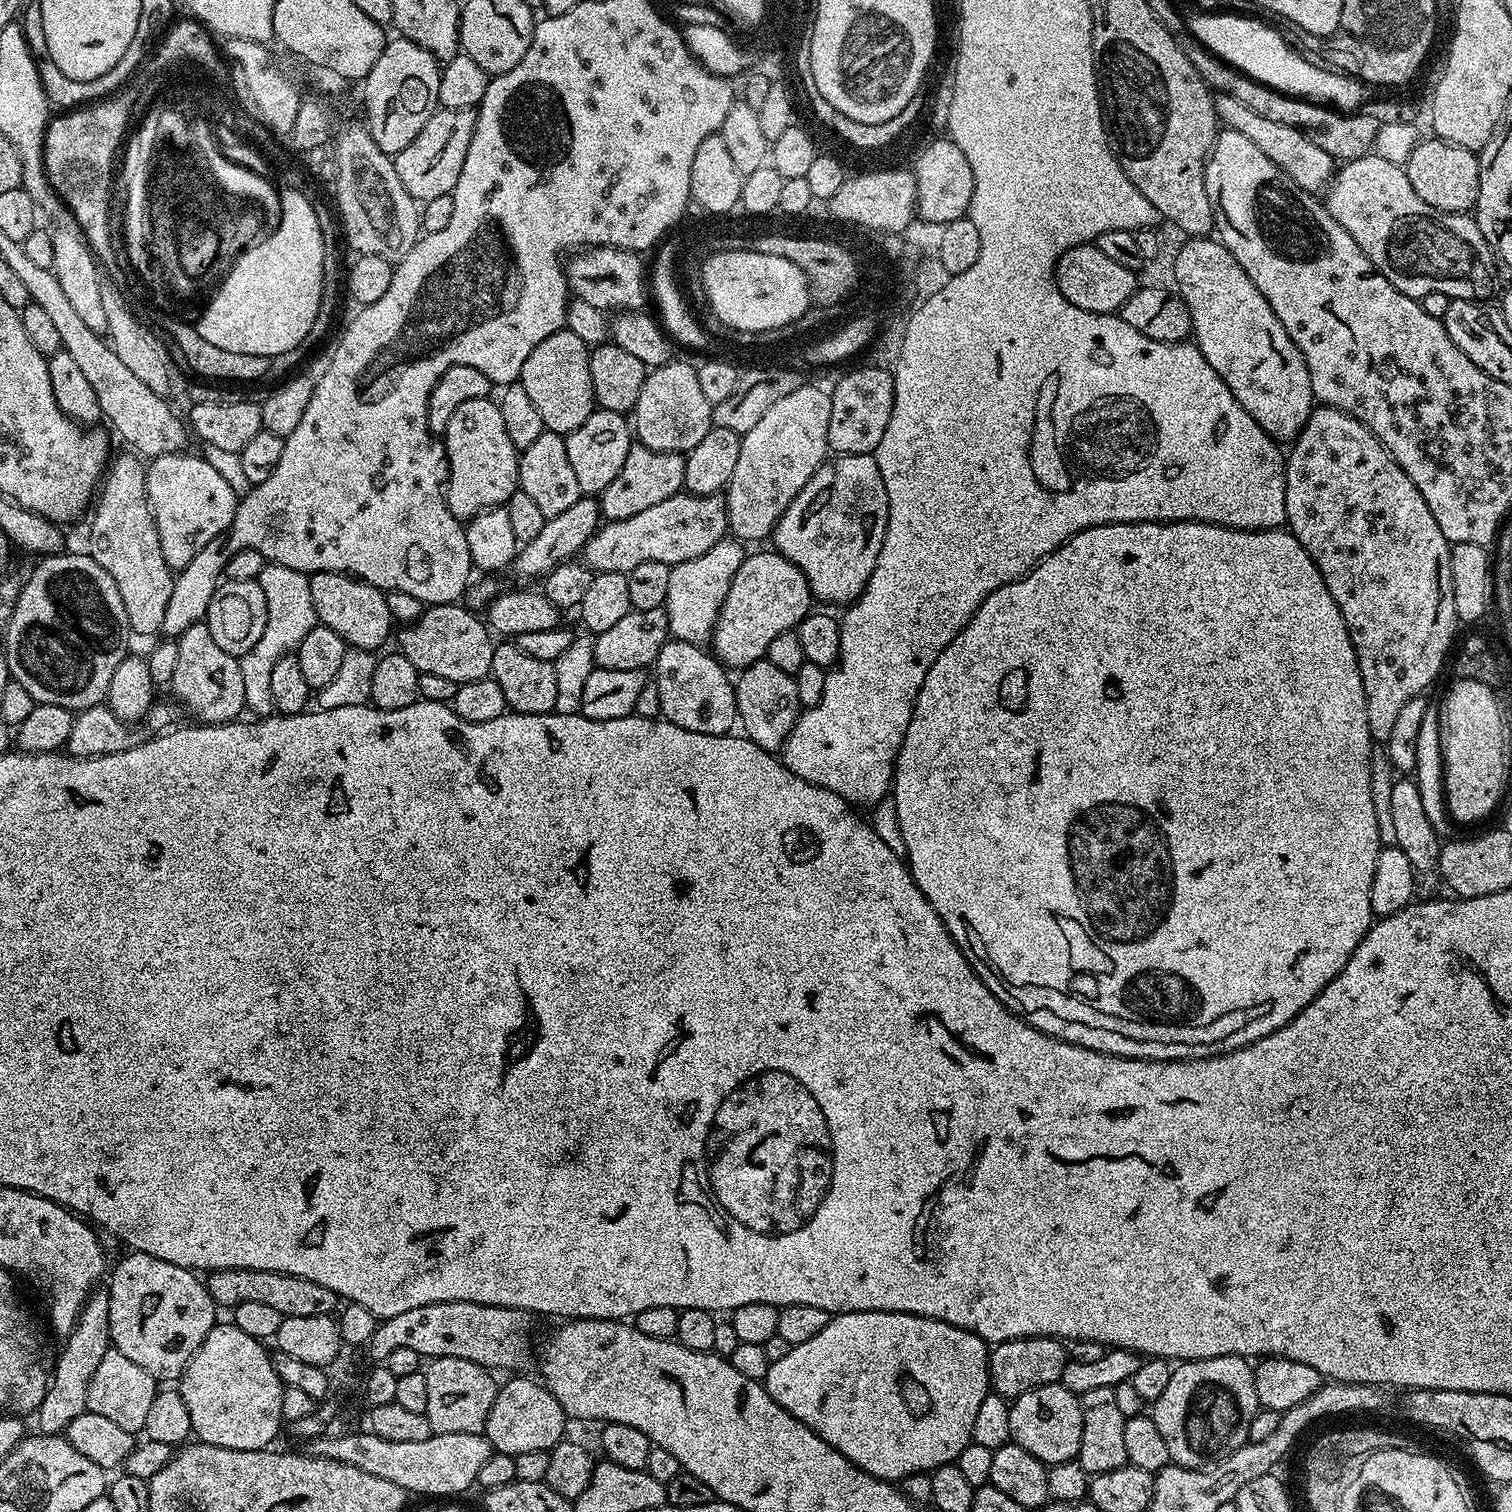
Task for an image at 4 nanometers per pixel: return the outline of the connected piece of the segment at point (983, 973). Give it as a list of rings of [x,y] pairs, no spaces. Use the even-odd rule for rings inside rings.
[[[1144,520],[1144,521],[1143,521],[1143,522],[1142,522],[1142,523],[1141,523],[1141,524],[1099,524],[1099,525],[1098,525],[1098,526],[1094,526],[1094,527],[1093,527],[1093,528],[1087,528],[1087,529],[1086,529],[1086,530],[1082,530],[1082,531],[1081,531],[1081,532],[1079,532],[1079,533],[1078,533],[1078,534],[1074,534],[1074,535],[1073,535],[1073,536],[1072,536],[1072,537],[1071,537],[1071,538],[1069,538],[1069,539],[1068,539],[1068,540],[1067,540],[1067,541],[1066,541],[1066,542],[1065,542],[1065,544],[1063,544],[1063,546],[1062,546],[1062,547],[1060,547],[1060,548],[1055,548],[1055,550],[1054,550],[1054,551],[1052,551],[1052,553],[1050,553],[1050,555],[1049,555],[1049,556],[1048,556],[1048,557],[1047,557],[1047,558],[1046,558],[1046,559],[1044,559],[1044,560],[1042,560],[1042,561],[1040,561],[1040,563],[1039,563],[1039,564],[1037,564],[1037,565],[1036,565],[1036,567],[1035,567],[1035,568],[1033,568],[1033,569],[1032,569],[1032,571],[1031,571],[1031,572],[1027,572],[1027,574],[1026,574],[1026,575],[1024,575],[1024,577],[1022,577],[1022,579],[1020,579],[1020,580],[1015,580],[1015,581],[1014,581],[1014,582],[1010,582],[1010,583],[1009,583],[1009,584],[1007,584],[1007,585],[1006,585],[1006,586],[1002,586],[1002,587],[1001,587],[1001,588],[999,588],[999,589],[998,589],[998,590],[994,590],[994,594],[990,594],[990,595],[989,595],[989,596],[987,596],[987,598],[986,598],[986,599],[985,599],[985,600],[984,600],[984,601],[983,601],[983,602],[982,602],[982,606],[978,606],[978,610],[977,610],[977,611],[976,611],[976,612],[975,612],[975,614],[974,614],[974,615],[972,615],[972,617],[971,617],[971,618],[970,618],[970,622],[969,622],[969,623],[968,623],[968,625],[966,625],[966,627],[964,627],[964,628],[963,628],[963,629],[962,629],[962,630],[961,630],[961,632],[959,632],[959,633],[958,633],[958,635],[956,635],[956,637],[955,637],[955,638],[954,638],[954,639],[952,639],[952,641],[951,641],[951,642],[950,642],[950,646],[946,646],[946,650],[942,650],[942,654],[938,654],[938,658],[934,658],[934,666],[930,666],[930,670],[929,670],[929,671],[928,671],[928,673],[927,673],[927,674],[926,674],[926,678],[925,678],[925,679],[924,679],[924,681],[923,681],[923,682],[922,682],[922,686],[921,686],[921,687],[920,687],[920,689],[919,689],[919,690],[918,690],[918,694],[917,694],[917,695],[916,695],[916,701],[915,701],[915,702],[914,702],[914,706],[913,706],[913,707],[912,707],[912,717],[911,717],[911,718],[910,718],[910,726],[906,726],[906,738],[902,738],[902,746],[901,746],[901,747],[900,747],[900,752],[899,752],[899,753],[898,753],[898,755],[896,755],[896,771],[895,771],[895,773],[894,773],[894,779],[893,779],[893,781],[892,781],[892,787],[891,787],[891,789],[890,789],[890,799],[891,799],[891,800],[892,800],[892,801],[893,801],[893,803],[895,803],[895,804],[896,804],[896,810],[897,810],[897,818],[898,818],[898,826],[900,826],[900,827],[901,827],[901,836],[902,836],[902,839],[903,839],[903,841],[904,841],[904,843],[905,843],[905,844],[906,844],[906,852],[905,852],[905,857],[906,857],[906,867],[908,867],[908,868],[909,868],[909,870],[910,870],[910,871],[912,871],[912,877],[913,877],[913,878],[914,878],[914,882],[915,882],[915,883],[916,883],[916,885],[917,885],[917,886],[918,886],[918,890],[922,890],[922,894],[923,894],[923,895],[924,895],[924,897],[926,897],[926,899],[927,899],[927,900],[928,900],[928,901],[929,901],[929,902],[930,902],[930,906],[934,906],[934,910],[935,910],[935,911],[936,911],[936,913],[937,913],[937,914],[938,914],[938,918],[942,918],[942,922],[943,922],[943,923],[944,923],[944,925],[945,925],[945,926],[946,926],[946,930],[947,930],[947,931],[948,931],[948,932],[949,932],[949,934],[951,934],[951,935],[952,935],[952,937],[953,937],[953,938],[954,938],[954,942],[955,942],[955,943],[956,943],[956,944],[957,944],[957,945],[958,945],[958,947],[959,947],[959,948],[960,948],[960,949],[961,949],[961,950],[962,950],[962,954],[963,954],[963,955],[964,955],[964,956],[965,956],[965,958],[967,958],[967,959],[968,959],[968,961],[969,961],[969,962],[970,962],[970,966],[971,966],[971,967],[972,967],[972,968],[973,968],[973,970],[974,970],[974,971],[976,971],[976,973],[977,973],[977,974],[978,974],[978,978],[979,978],[979,979],[980,979],[980,981],[982,981],[982,982],[983,982],[983,983],[984,983],[984,985],[985,985],[985,986],[986,986],[986,987],[987,987],[987,988],[988,988],[988,989],[989,989],[989,990],[990,990],[990,994],[991,994],[991,995],[992,995],[992,996],[993,996],[993,997],[994,997],[994,998],[998,998],[998,1002],[1002,1002],[1002,1003],[1003,1003],[1003,1004],[1005,1004],[1005,1005],[1006,1005],[1006,1006],[1007,1006],[1007,1008],[1008,1008],[1008,1009],[1010,1009],[1010,1010],[1011,1010],[1011,1012],[1013,1012],[1013,1013],[1014,1013],[1014,1014],[1015,1014],[1015,1016],[1019,1016],[1019,1017],[1020,1017],[1020,1019],[1021,1019],[1021,1020],[1023,1020],[1023,1021],[1024,1021],[1024,1023],[1026,1023],[1026,1024],[1029,1024],[1029,1025],[1030,1025],[1030,1027],[1032,1027],[1032,1028],[1037,1028],[1037,1029],[1038,1029],[1038,1031],[1040,1031],[1040,1032],[1041,1032],[1041,1033],[1042,1033],[1042,1034],[1046,1034],[1046,1035],[1047,1035],[1047,1036],[1053,1036],[1053,1037],[1054,1037],[1054,1038],[1058,1038],[1058,1039],[1059,1039],[1059,1040],[1065,1040],[1065,1041],[1066,1041],[1066,1042],[1070,1042],[1070,1043],[1071,1043],[1071,1044],[1077,1044],[1077,1045],[1078,1045],[1078,1046],[1086,1046],[1086,1047],[1087,1047],[1087,1048],[1089,1048],[1089,1049],[1090,1049],[1090,1050],[1098,1050],[1098,1051],[1099,1051],[1099,1052],[1105,1052],[1105,1053],[1106,1053],[1106,1054],[1110,1054],[1110,1055],[1111,1055],[1111,1056],[1125,1056],[1125,1057],[1126,1057],[1126,1058],[1130,1058],[1130,1059],[1131,1059],[1131,1060],[1204,1060],[1204,1059],[1205,1059],[1205,1058],[1206,1058],[1206,1057],[1208,1057],[1208,1056],[1218,1056],[1218,1055],[1221,1055],[1221,1054],[1223,1054],[1223,1053],[1226,1053],[1226,1052],[1233,1052],[1233,1051],[1234,1051],[1234,1050],[1238,1050],[1238,1049],[1239,1049],[1239,1048],[1245,1048],[1245,1046],[1246,1046],[1246,1045],[1247,1045],[1247,1044],[1253,1044],[1253,1043],[1254,1043],[1254,1042],[1258,1042],[1258,1041],[1259,1041],[1259,1040],[1261,1040],[1261,1039],[1262,1039],[1262,1038],[1266,1038],[1266,1034],[1274,1034],[1274,1030],[1278,1030],[1278,1029],[1279,1029],[1279,1028],[1281,1028],[1281,1027],[1282,1027],[1282,1026],[1286,1026],[1286,1022],[1290,1022],[1290,1021],[1291,1021],[1291,1020],[1292,1020],[1292,1019],[1294,1019],[1294,1017],[1296,1017],[1296,1015],[1298,1015],[1298,1013],[1299,1013],[1299,1012],[1301,1012],[1301,1011],[1302,1011],[1302,1009],[1303,1009],[1303,1008],[1305,1008],[1305,1007],[1306,1007],[1306,1006],[1307,1006],[1307,1005],[1308,1005],[1308,1004],[1309,1004],[1309,1002],[1310,1002],[1310,1001],[1312,1001],[1312,999],[1313,999],[1313,998],[1314,998],[1314,997],[1316,997],[1316,995],[1318,995],[1318,994],[1319,994],[1319,993],[1320,993],[1320,991],[1321,991],[1321,990],[1323,990],[1323,989],[1324,989],[1324,988],[1325,988],[1325,986],[1327,986],[1327,984],[1328,984],[1328,983],[1329,983],[1329,982],[1331,982],[1331,981],[1332,981],[1332,980],[1333,980],[1333,979],[1334,979],[1334,977],[1335,977],[1335,976],[1336,976],[1336,975],[1337,975],[1337,974],[1339,974],[1339,972],[1340,972],[1340,971],[1342,971],[1342,970],[1343,970],[1343,968],[1344,968],[1344,967],[1345,967],[1345,966],[1346,966],[1346,962],[1350,962],[1350,954],[1354,954],[1354,950],[1355,950],[1355,949],[1356,949],[1356,947],[1357,947],[1357,946],[1358,946],[1358,942],[1362,942],[1362,938],[1363,938],[1363,937],[1364,937],[1364,936],[1365,936],[1365,934],[1367,934],[1367,932],[1368,932],[1368,930],[1369,930],[1369,928],[1371,928],[1371,927],[1372,927],[1372,925],[1373,925],[1373,923],[1374,923],[1374,917],[1373,917],[1373,914],[1372,914],[1372,907],[1371,907],[1371,906],[1370,906],[1370,882],[1374,882],[1374,866],[1375,866],[1375,865],[1376,865],[1376,863],[1377,863],[1377,862],[1378,862],[1378,854],[1379,854],[1379,853],[1380,853],[1380,849],[1381,849],[1381,847],[1382,847],[1382,845],[1381,845],[1381,842],[1380,842],[1380,835],[1379,835],[1379,834],[1378,834],[1378,818],[1377,818],[1377,816],[1375,816],[1375,814],[1374,814],[1374,798],[1373,798],[1373,797],[1372,797],[1372,795],[1371,795],[1371,794],[1370,794],[1370,766],[1371,766],[1371,765],[1372,765],[1372,749],[1373,749],[1373,747],[1374,747],[1374,741],[1373,741],[1373,739],[1372,739],[1372,735],[1371,735],[1371,734],[1370,734],[1370,726],[1369,726],[1369,725],[1368,725],[1368,723],[1367,723],[1367,722],[1366,722],[1366,694],[1365,694],[1365,693],[1364,693],[1364,687],[1363,687],[1363,686],[1362,686],[1362,674],[1361,674],[1361,673],[1360,673],[1360,671],[1359,671],[1359,670],[1358,670],[1358,658],[1357,658],[1357,657],[1356,657],[1356,655],[1355,655],[1355,654],[1354,654],[1354,646],[1353,646],[1353,645],[1352,645],[1352,643],[1351,643],[1351,642],[1350,642],[1350,634],[1349,634],[1349,633],[1348,633],[1348,631],[1347,631],[1347,630],[1346,630],[1346,622],[1342,622],[1342,614],[1341,614],[1341,613],[1340,613],[1340,611],[1339,611],[1339,610],[1338,610],[1338,606],[1337,606],[1337,605],[1336,605],[1336,603],[1335,603],[1335,602],[1334,602],[1334,598],[1330,598],[1330,590],[1326,590],[1326,582],[1322,582],[1322,574],[1321,574],[1321,573],[1320,573],[1320,571],[1319,571],[1319,570],[1318,570],[1318,566],[1314,566],[1314,562],[1313,562],[1313,561],[1312,561],[1312,559],[1311,559],[1311,558],[1310,558],[1310,554],[1306,554],[1306,550],[1305,550],[1305,549],[1304,549],[1304,547],[1303,547],[1303,546],[1302,546],[1302,542],[1298,542],[1298,538],[1294,538],[1294,534],[1293,534],[1293,533],[1292,533],[1292,532],[1290,532],[1290,531],[1287,531],[1287,530],[1285,530],[1285,529],[1284,529],[1284,528],[1283,528],[1283,527],[1279,527],[1279,528],[1264,528],[1264,529],[1263,529],[1263,530],[1261,530],[1261,532],[1251,532],[1251,531],[1250,531],[1250,530],[1242,530],[1242,529],[1241,529],[1241,528],[1227,528],[1227,527],[1226,527],[1226,526],[1222,526],[1222,525],[1221,525],[1221,524],[1207,524],[1207,523],[1206,523],[1206,522],[1202,522],[1202,521],[1201,521],[1201,520],[1173,520],[1173,521],[1172,521],[1172,523],[1171,523],[1171,524],[1160,524],[1160,523],[1159,523],[1159,522],[1150,522],[1150,521],[1149,521],[1149,520]]]

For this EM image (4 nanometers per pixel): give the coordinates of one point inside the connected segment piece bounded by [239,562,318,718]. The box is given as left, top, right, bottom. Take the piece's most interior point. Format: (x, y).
(290, 615)

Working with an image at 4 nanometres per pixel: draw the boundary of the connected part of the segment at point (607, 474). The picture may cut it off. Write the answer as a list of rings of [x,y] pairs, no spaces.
[[[597,407],[590,418],[578,426],[578,430],[564,436],[564,441],[581,493],[599,494],[606,490],[606,486],[610,486],[610,482],[614,482],[614,474],[618,474],[618,470],[622,470],[626,463],[626,454],[630,454],[634,443],[634,432],[625,413]]]

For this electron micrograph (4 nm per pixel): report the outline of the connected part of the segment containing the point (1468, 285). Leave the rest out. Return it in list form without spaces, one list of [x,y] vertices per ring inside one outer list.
[[[1375,154],[1359,156],[1356,160],[1341,163],[1335,169],[1332,179],[1327,181],[1327,192],[1328,200],[1326,199],[1326,207],[1328,213],[1334,218],[1334,222],[1338,222],[1338,226],[1342,226],[1342,230],[1346,230],[1350,234],[1350,238],[1354,238],[1354,242],[1362,250],[1362,254],[1366,254],[1368,261],[1402,294],[1419,298],[1426,294],[1437,292],[1438,294],[1446,294],[1453,300],[1487,301],[1491,297],[1488,295],[1492,292],[1492,264],[1494,268],[1494,257],[1492,248],[1486,242],[1482,230],[1478,230],[1475,219],[1471,215],[1462,212],[1435,212],[1433,208],[1426,206],[1426,202],[1422,202],[1422,198],[1418,198],[1418,194],[1414,194],[1414,186],[1410,186],[1410,178],[1407,171],[1401,165],[1394,162],[1386,162],[1386,158]]]

